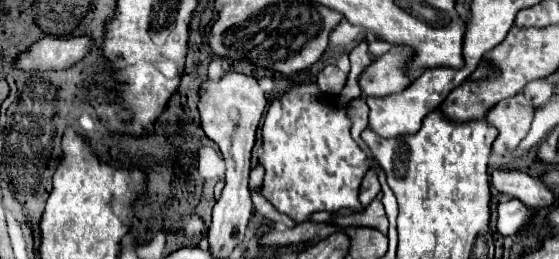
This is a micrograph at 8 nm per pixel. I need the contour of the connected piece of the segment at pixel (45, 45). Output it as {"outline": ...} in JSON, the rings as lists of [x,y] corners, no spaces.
{"outline":[[[46,36],[16,60],[16,68],[30,70],[66,70],[90,50],[90,38],[54,38]]]}

